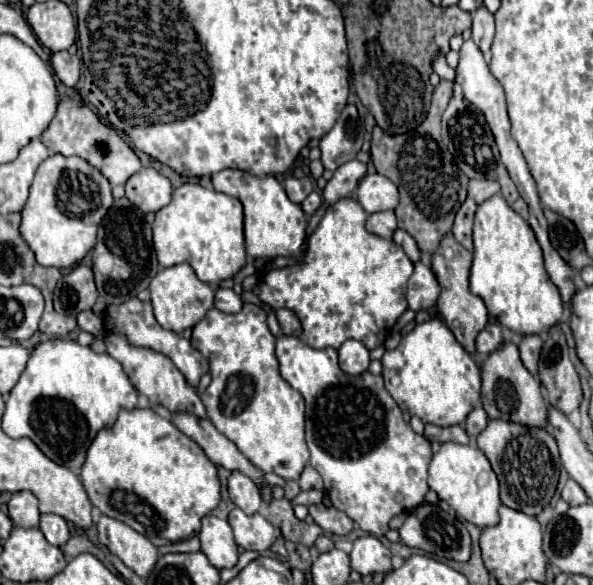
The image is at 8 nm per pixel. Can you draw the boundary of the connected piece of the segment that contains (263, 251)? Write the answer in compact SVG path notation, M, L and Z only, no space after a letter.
M222 170L218 174L212 176L212 184L218 192L234 196L242 202L244 206L244 236L246 236L246 252L252 258L276 258L276 256L296 256L302 254L302 246L306 244L306 228L308 228L308 218L304 214L304 210L290 202L284 188L280 186L280 182L274 176L250 176L242 170Z

